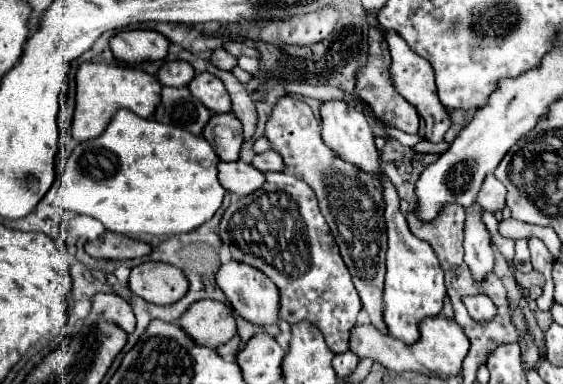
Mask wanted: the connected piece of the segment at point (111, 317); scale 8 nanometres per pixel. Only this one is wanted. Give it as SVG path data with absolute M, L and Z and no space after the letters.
M115 293L95 294L90 314L87 316L89 319L107 321L120 326L125 331L125 335L130 334L136 326L136 318L131 305Z

